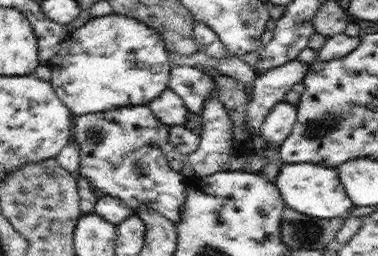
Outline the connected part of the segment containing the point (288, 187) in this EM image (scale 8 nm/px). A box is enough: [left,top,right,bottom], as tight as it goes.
[277,163,354,219]

